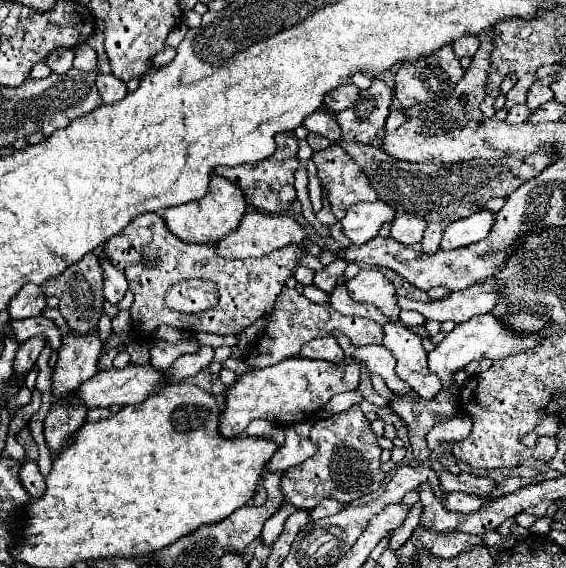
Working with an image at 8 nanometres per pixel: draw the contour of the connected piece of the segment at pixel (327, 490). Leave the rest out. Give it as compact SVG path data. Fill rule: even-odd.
M352 405L344 413L316 421L310 431L310 441L318 451L304 463L288 469L282 477L282 493L288 503L312 511L326 497L334 497L348 505L354 499L380 489L384 481L384 473L380 471L382 449L378 447L378 437L372 433L360 405Z

